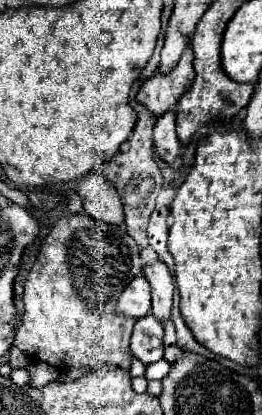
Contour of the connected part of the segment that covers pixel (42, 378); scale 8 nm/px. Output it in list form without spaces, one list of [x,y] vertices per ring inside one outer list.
[[[31,363],[29,373],[31,373],[31,383],[29,385],[33,385],[33,387],[47,385],[51,381],[57,381],[57,377],[59,377],[59,371],[53,369],[47,363]]]

